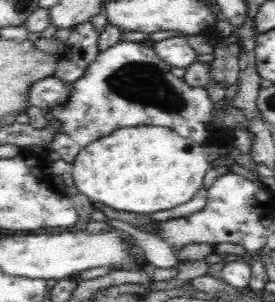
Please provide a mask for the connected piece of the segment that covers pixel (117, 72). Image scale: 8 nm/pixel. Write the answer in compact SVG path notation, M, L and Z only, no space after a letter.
M121 39L115 45L97 54L97 57L89 63L85 73L72 85L71 95L63 105L57 105L50 110L50 118L59 122L59 129L53 133L53 139L45 143L48 151L59 153L61 159L73 164L77 154L92 141L113 133L116 129L129 126L165 126L175 130L181 137L194 142L205 143L207 141L207 125L211 119L211 103L207 97L207 91L203 86L191 87L186 85L184 79L178 79L170 73L169 66L153 47L145 47L140 42L125 42Z

